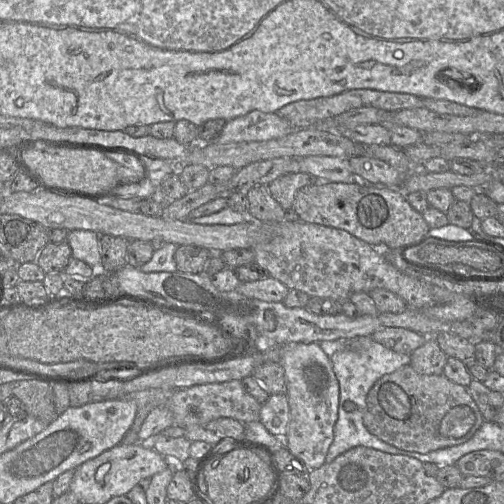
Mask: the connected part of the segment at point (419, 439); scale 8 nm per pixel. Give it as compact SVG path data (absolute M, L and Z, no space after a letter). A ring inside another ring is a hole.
M408 364L382 376L372 386L366 398L363 422L371 434L388 444L402 450L428 453L466 442L481 427L484 419L467 387L454 383L443 374L420 374Z

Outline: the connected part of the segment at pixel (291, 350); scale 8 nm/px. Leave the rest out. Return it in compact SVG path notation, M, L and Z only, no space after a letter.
M297 343L297 344L286 344L286 345L273 345L282 346L282 360L281 364L284 368L286 375L286 394L289 401L290 409L290 420L286 432L286 448L297 458L301 459L310 469L319 469L325 463L328 450L334 439L334 427L338 419L339 410L339 382L333 370L333 365L330 358L330 352L326 345L320 343Z

